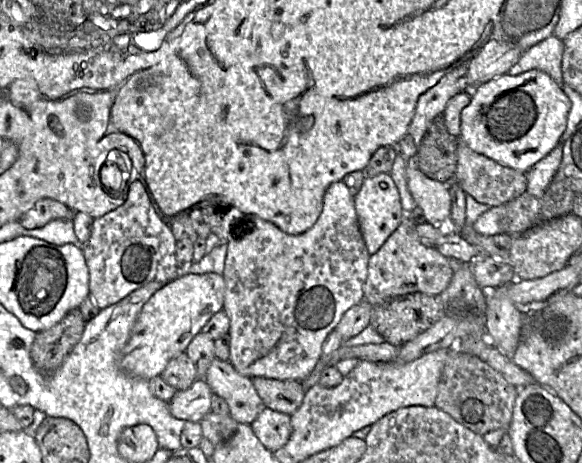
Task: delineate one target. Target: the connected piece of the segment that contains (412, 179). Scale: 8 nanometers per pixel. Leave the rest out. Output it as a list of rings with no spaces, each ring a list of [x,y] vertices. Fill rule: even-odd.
[[[413,163],[406,168],[408,189],[429,224],[446,224],[451,214],[451,196],[446,183],[432,180]]]

